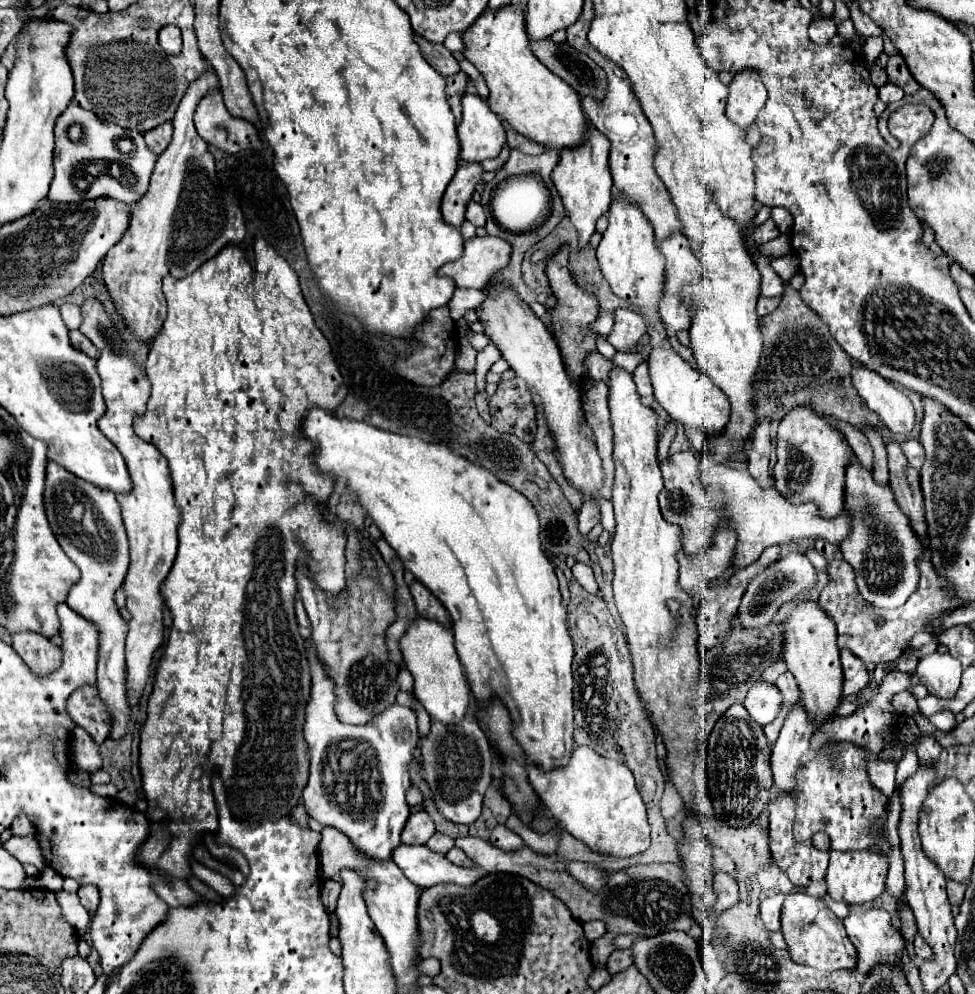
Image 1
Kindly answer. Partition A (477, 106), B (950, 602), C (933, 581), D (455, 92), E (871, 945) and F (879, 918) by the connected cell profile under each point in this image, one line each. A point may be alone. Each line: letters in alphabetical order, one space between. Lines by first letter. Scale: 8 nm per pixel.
A
B C
D
E F

